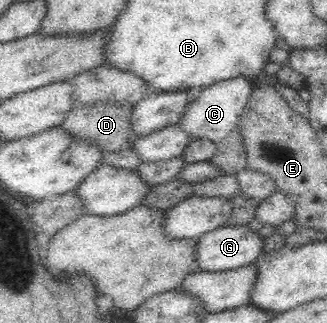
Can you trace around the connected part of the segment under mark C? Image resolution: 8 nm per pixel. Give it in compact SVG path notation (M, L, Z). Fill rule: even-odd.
M246 76L223 80L203 87L200 96L188 102L177 122L190 139L204 138L214 144L222 142L228 134L238 128L239 118L248 102L254 84L248 83Z

